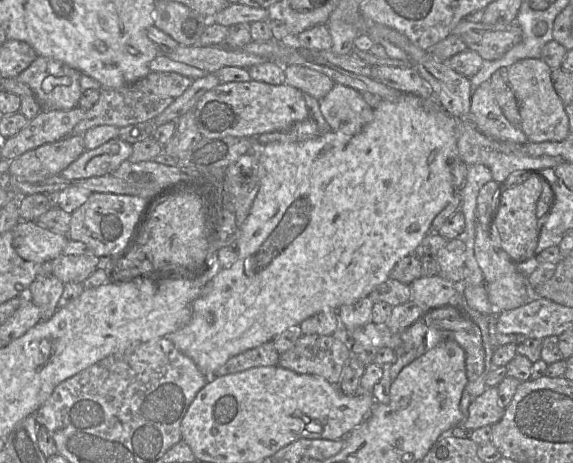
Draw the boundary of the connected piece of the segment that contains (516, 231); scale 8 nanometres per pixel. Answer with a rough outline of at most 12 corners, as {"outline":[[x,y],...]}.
{"outline":[[536,177],[502,196],[496,227],[511,261],[535,254]]}

